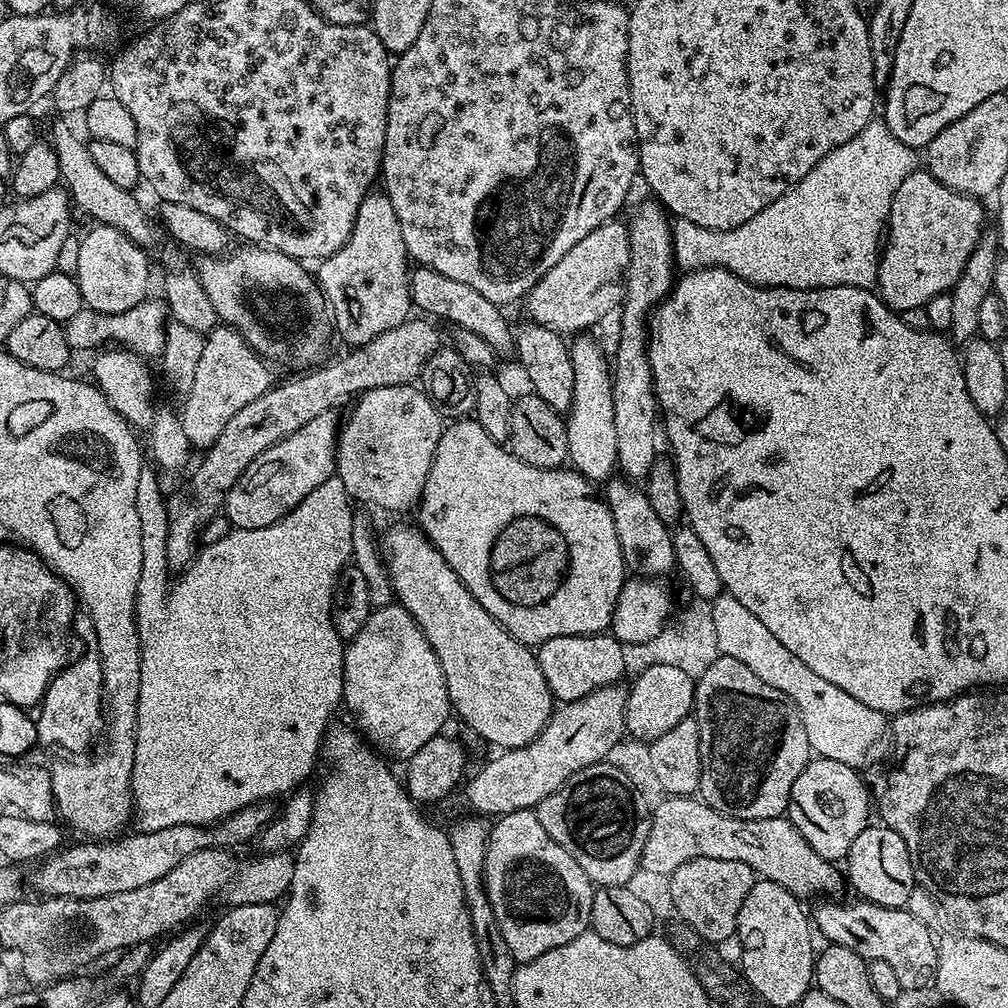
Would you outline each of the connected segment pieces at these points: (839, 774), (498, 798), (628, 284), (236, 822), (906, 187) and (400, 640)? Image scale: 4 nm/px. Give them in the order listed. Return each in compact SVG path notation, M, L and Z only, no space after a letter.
M819 758L809 759L808 765L798 774L786 813L787 819L806 838L806 842L824 860L840 862L847 857L854 838L869 827L870 788L857 769L846 762L834 762Z
M619 683L608 684L605 688L594 690L586 694L586 698L578 698L561 703L553 711L551 718L546 722L546 726L530 742L521 748L509 748L496 754L489 764L484 764L467 781L463 789L464 796L468 799L468 804L473 813L479 814L484 818L499 818L517 812L523 808L535 809L537 804L542 802L542 798L550 798L554 790L558 790L578 770L586 770L586 766L607 761L610 750L616 743L625 739L624 730L624 711L626 710L626 698L628 697L628 688Z
M651 202L645 206L641 212L636 212L632 216L632 221L627 221L626 227L628 229L628 237L630 238L630 262L628 263L628 272L624 275L624 299L620 305L620 310L622 314L622 324L621 324L621 337L618 338L616 344L616 349L614 351L614 357L616 357L616 364L614 360L614 367L611 369L612 378L612 397L614 398L614 431L616 436L616 441L618 442L618 458L616 459L619 471L623 473L627 479L633 482L644 482L647 481L648 471L652 469L652 465L656 462L658 458L658 453L656 453L656 428L658 432L658 405L656 403L656 390L652 383L652 367L648 361L648 326L650 323L650 317L657 304L664 299L672 290L674 283L674 257L672 254L672 234L670 231L669 221L666 219L664 221L664 216L666 217L666 212L659 203Z
M264 802L251 804L230 814L225 820L207 826L175 824L166 826L166 830L136 830L133 836L121 835L103 842L80 842L84 844L76 844L73 848L61 847L39 865L36 888L40 892L37 893L44 898L69 896L75 900L89 900L118 894L122 890L138 890L138 886L150 886L150 882L158 882L162 874L170 874L178 862L190 858L190 854L198 850L224 850L232 846L228 844L248 844L251 840L253 843L274 815L273 809L268 807Z
M927 170L911 172L906 182L898 186L898 194L894 194L894 202L890 206L886 239L882 244L880 269L875 282L880 299L893 312L899 314L915 307L922 307L938 294L951 293L958 278L964 273L964 267L974 246L985 231L984 208L980 204L983 203L977 197L955 192Z
M399 602L391 603L385 608L377 607L370 613L366 626L362 626L362 630L347 641L344 649L343 703L346 708L348 704L349 710L356 715L355 723L373 749L393 761L407 762L411 756L418 754L418 750L422 750L422 746L426 746L426 742L430 742L430 738L445 731L444 723L450 717L450 705L440 660L430 642L426 642L426 634Z

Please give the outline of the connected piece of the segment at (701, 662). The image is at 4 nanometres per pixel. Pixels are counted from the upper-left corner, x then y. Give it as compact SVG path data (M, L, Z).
M693 599L690 602L681 612L676 625L666 626L658 635L646 642L625 645L623 660L629 673L638 674L654 665L677 667L693 679L706 672L707 667L719 656L712 611L707 601Z

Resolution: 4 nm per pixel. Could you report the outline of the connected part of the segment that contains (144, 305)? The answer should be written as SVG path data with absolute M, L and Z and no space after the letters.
M145 298L142 302L138 302L138 306L130 306L130 310L125 312L99 312L87 306L83 307L78 314L74 314L74 318L63 321L66 342L77 353L84 352L87 348L99 349L111 342L113 345L128 349L136 356L159 357L166 346L170 313L163 299L152 299Z

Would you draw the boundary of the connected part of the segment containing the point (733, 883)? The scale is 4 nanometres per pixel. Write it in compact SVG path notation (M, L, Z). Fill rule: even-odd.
M695 856L690 862L678 866L678 870L667 877L666 884L679 919L693 928L701 940L712 946L720 946L723 940L736 936L738 910L742 910L742 902L746 902L746 894L750 894L757 879L756 873L746 866L746 862Z

